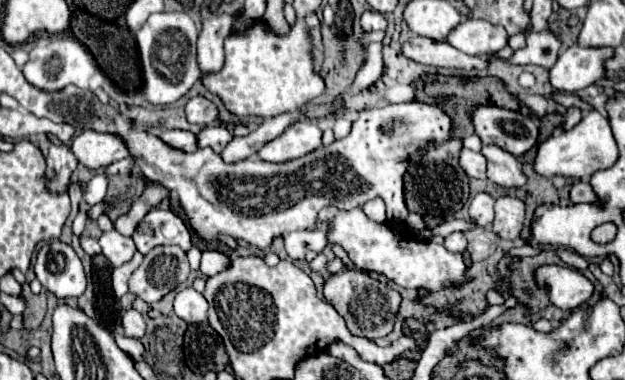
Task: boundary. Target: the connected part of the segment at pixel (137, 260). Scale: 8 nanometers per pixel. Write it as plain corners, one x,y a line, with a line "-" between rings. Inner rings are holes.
136,251
128,263
124,263
122,267
112,271
112,287
116,297
122,297
128,291
128,279
140,267
142,259
144,259
144,255
140,251

